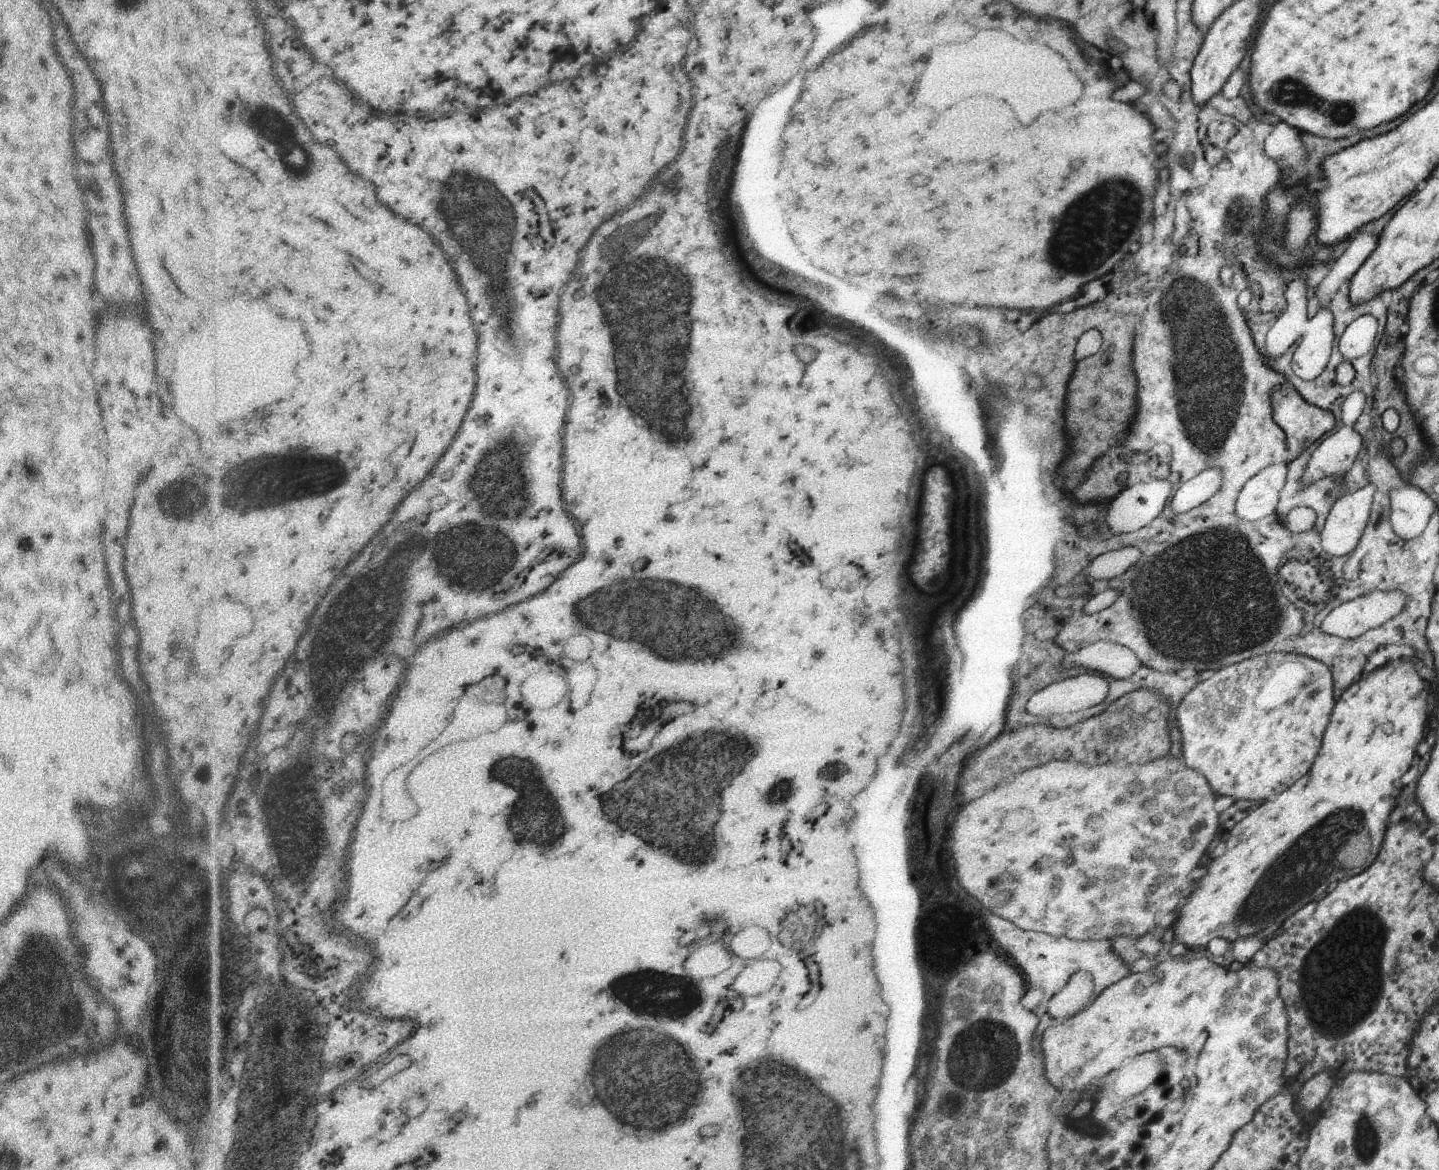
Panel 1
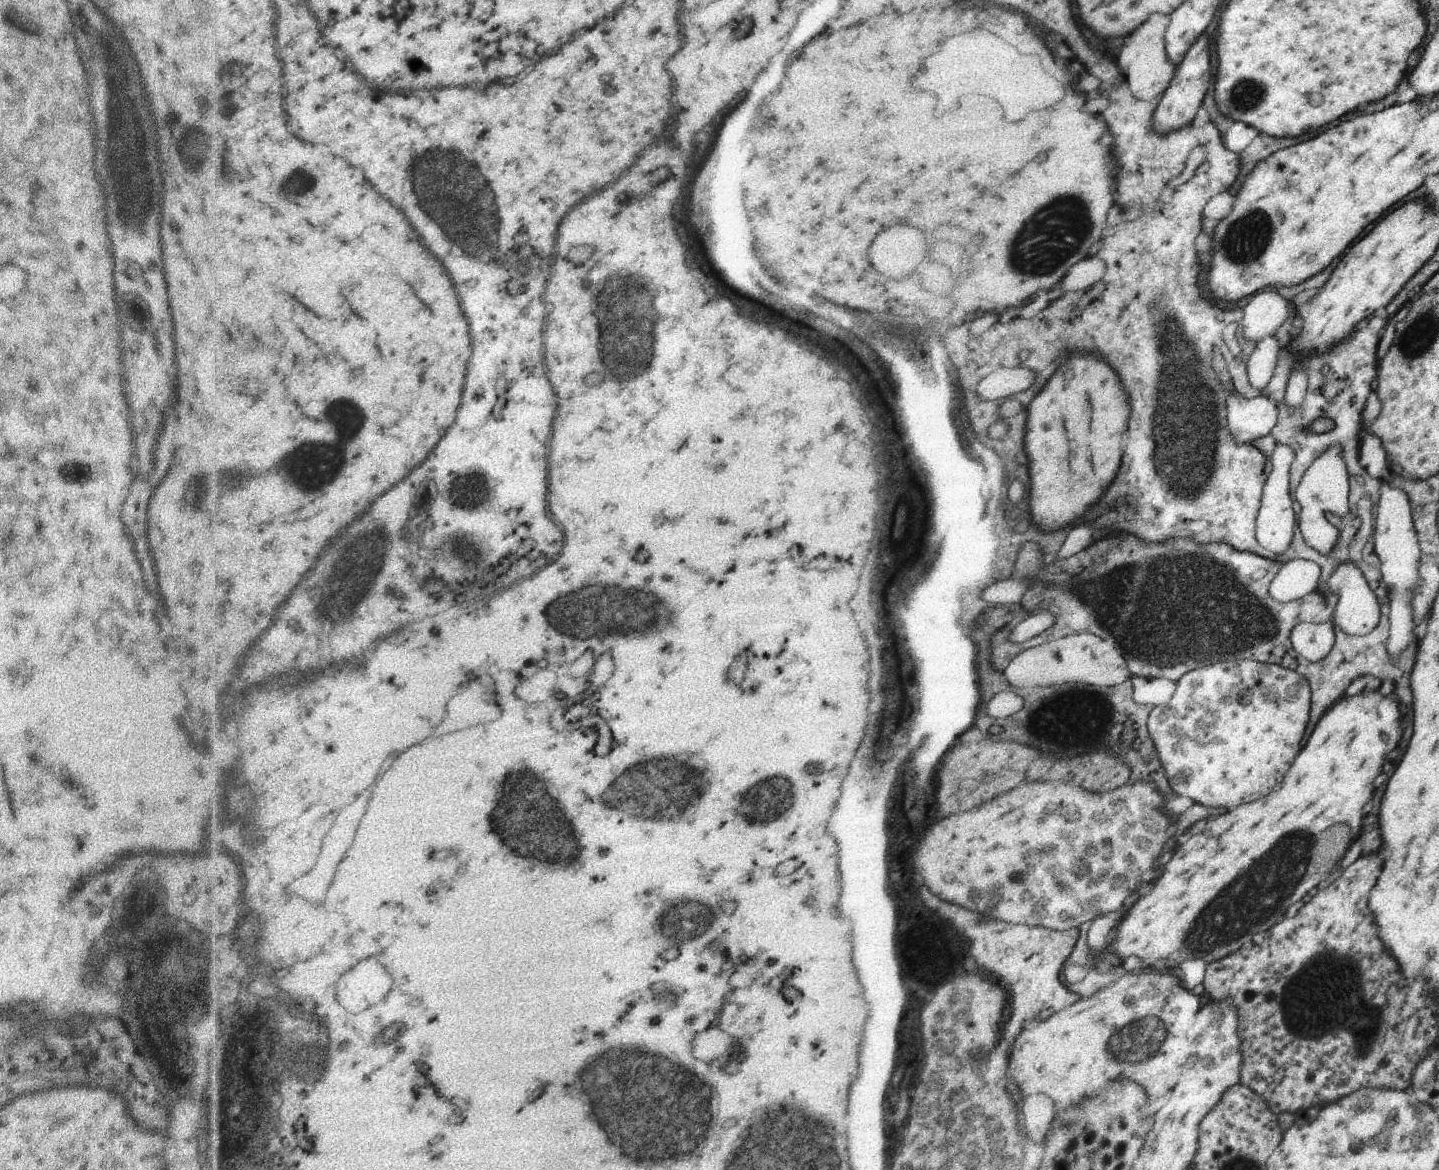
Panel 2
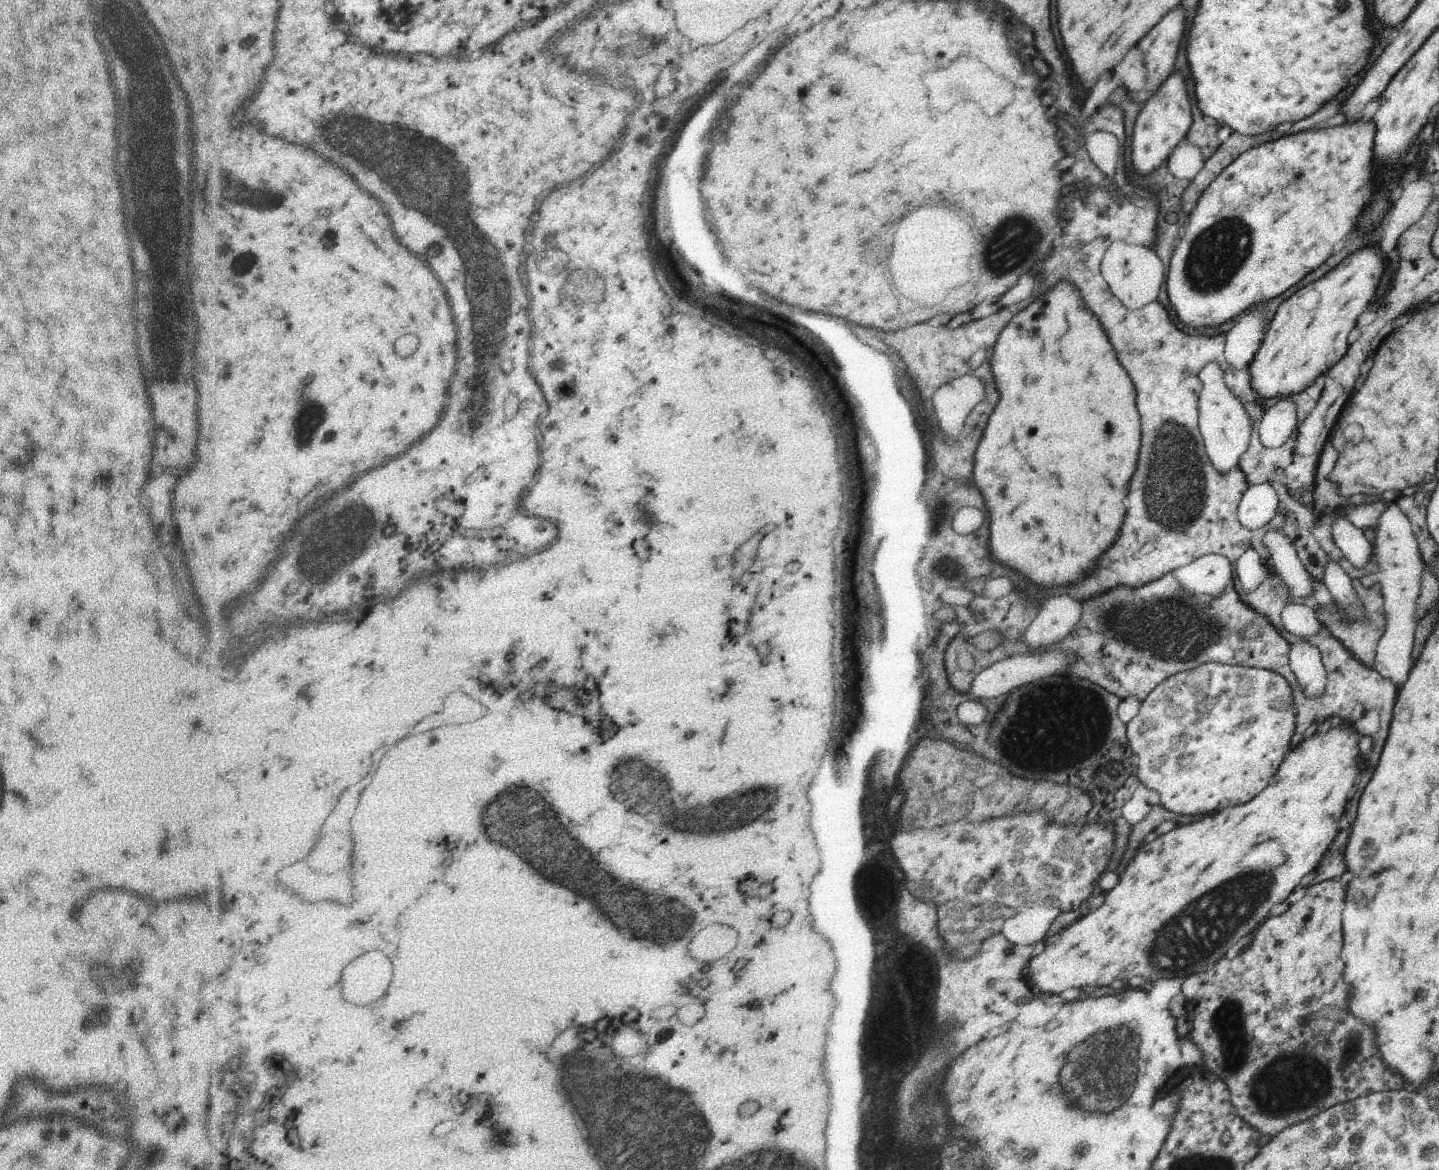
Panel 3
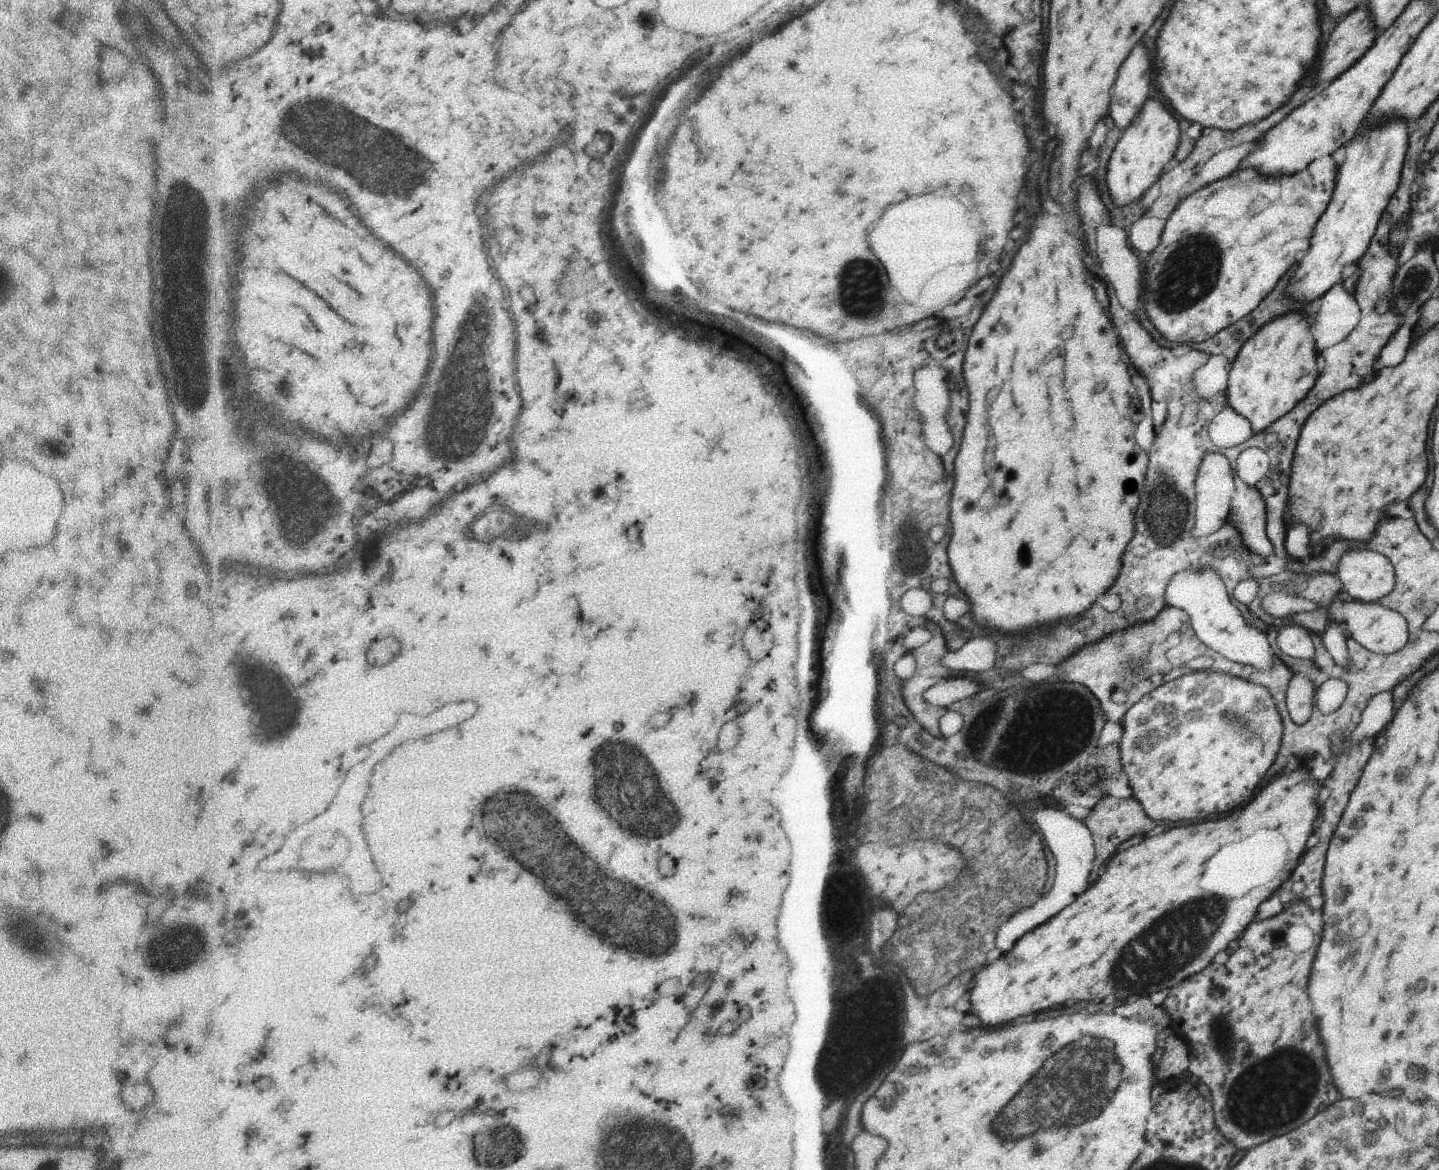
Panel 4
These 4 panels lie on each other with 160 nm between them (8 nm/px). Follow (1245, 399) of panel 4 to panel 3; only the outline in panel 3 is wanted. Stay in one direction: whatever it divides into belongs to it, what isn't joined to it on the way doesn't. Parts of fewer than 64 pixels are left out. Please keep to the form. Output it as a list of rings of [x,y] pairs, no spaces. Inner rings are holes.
[[[1364,246],[1350,254],[1342,266],[1336,266],[1320,280],[1282,302],[1261,347],[1250,362],[1251,385],[1260,400],[1270,403],[1276,398],[1294,396],[1346,358],[1359,317],[1368,311],[1376,298],[1384,268],[1386,252],[1382,246]]]

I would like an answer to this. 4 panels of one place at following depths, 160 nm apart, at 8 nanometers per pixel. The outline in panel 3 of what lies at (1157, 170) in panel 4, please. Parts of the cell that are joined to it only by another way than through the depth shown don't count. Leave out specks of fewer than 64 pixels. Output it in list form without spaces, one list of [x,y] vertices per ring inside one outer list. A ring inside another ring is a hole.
[[[1173,72],[1160,88],[1142,104],[1132,136],[1132,166],[1130,176],[1145,175],[1158,168],[1174,147],[1185,138],[1193,121],[1192,102],[1186,88],[1186,76]]]

